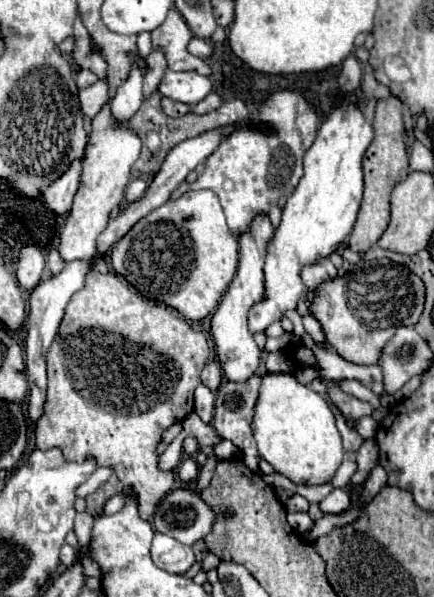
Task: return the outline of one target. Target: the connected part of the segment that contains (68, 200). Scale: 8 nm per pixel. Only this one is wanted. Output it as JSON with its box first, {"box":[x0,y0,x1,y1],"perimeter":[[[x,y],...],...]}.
{"box":[44,161,82,215],"perimeter":[[[74,161],[68,171],[44,191],[44,199],[56,215],[64,215],[70,211],[80,181],[80,167],[82,161]]]}

